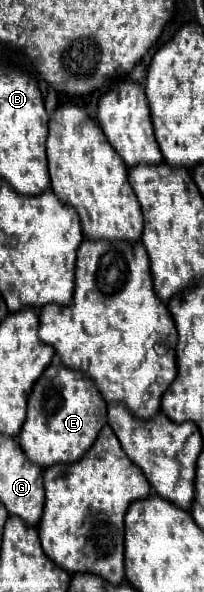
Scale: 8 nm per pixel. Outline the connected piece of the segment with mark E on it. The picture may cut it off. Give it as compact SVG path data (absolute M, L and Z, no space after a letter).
M54 358L32 388L32 394L28 398L28 414L18 442L28 460L46 470L56 464L78 462L90 450L104 424L106 404L92 380L62 366L60 360Z

